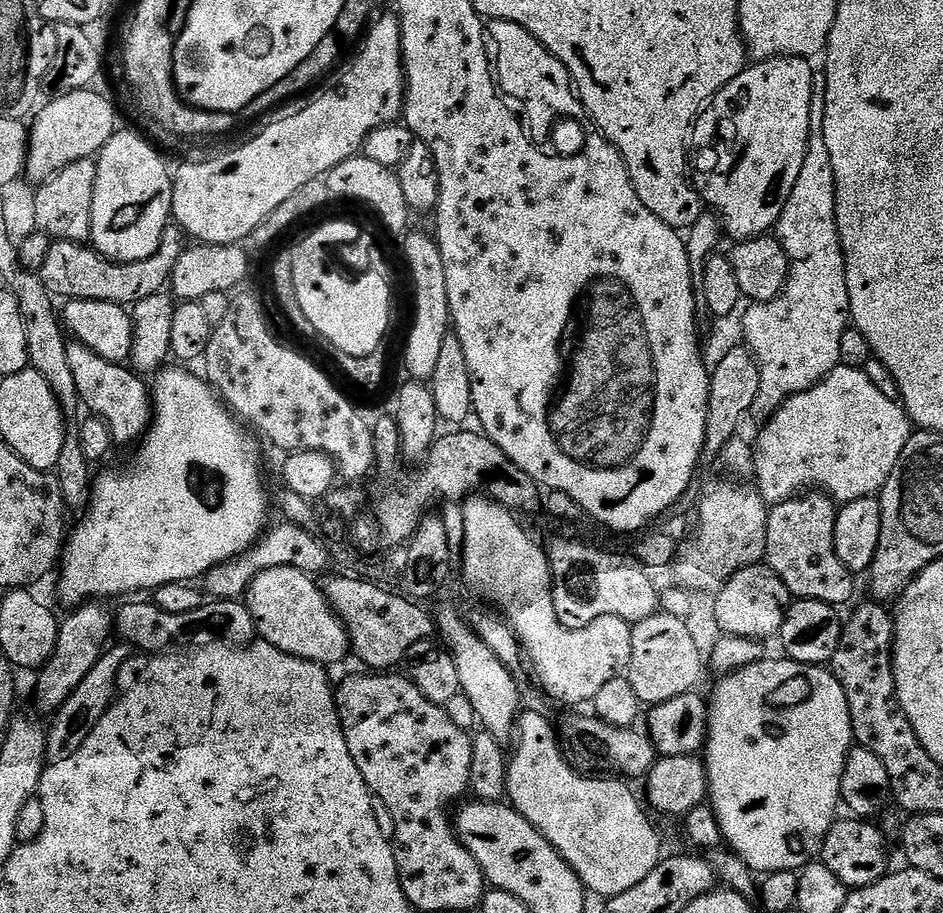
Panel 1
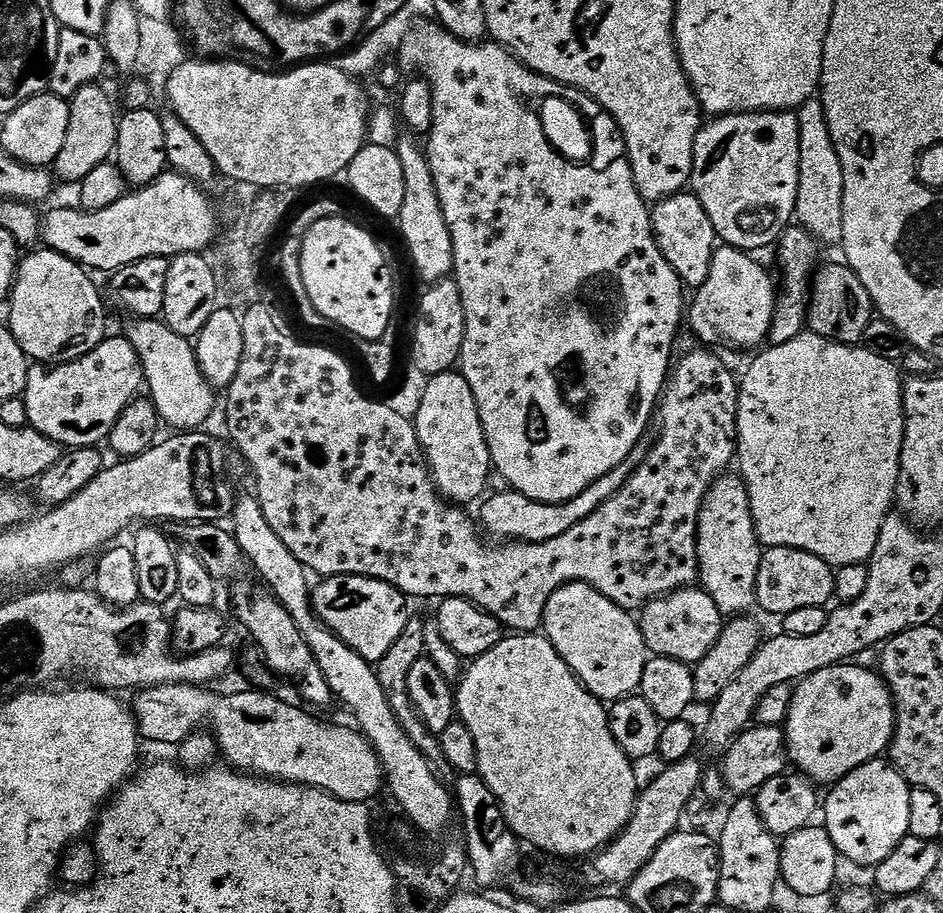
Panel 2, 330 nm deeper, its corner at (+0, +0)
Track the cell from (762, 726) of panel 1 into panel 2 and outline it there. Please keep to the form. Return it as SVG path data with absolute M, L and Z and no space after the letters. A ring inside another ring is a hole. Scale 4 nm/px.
M856 662L835 664L810 674L795 685L790 714L786 721L788 738L788 759L795 771L803 774L817 786L831 786L846 774L858 770L871 760L879 760L887 753L896 730L896 705L892 701L890 688L885 684L879 671L859 668Z

